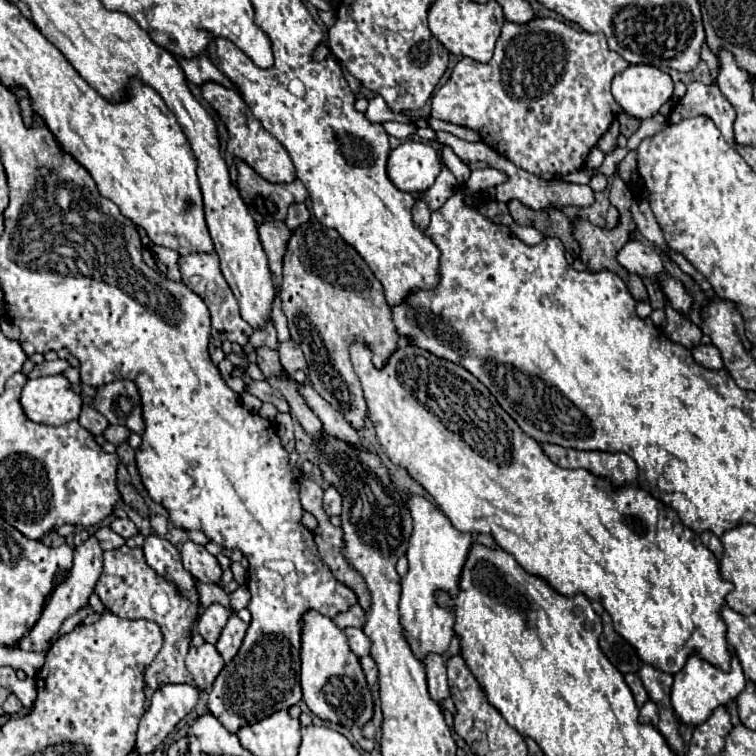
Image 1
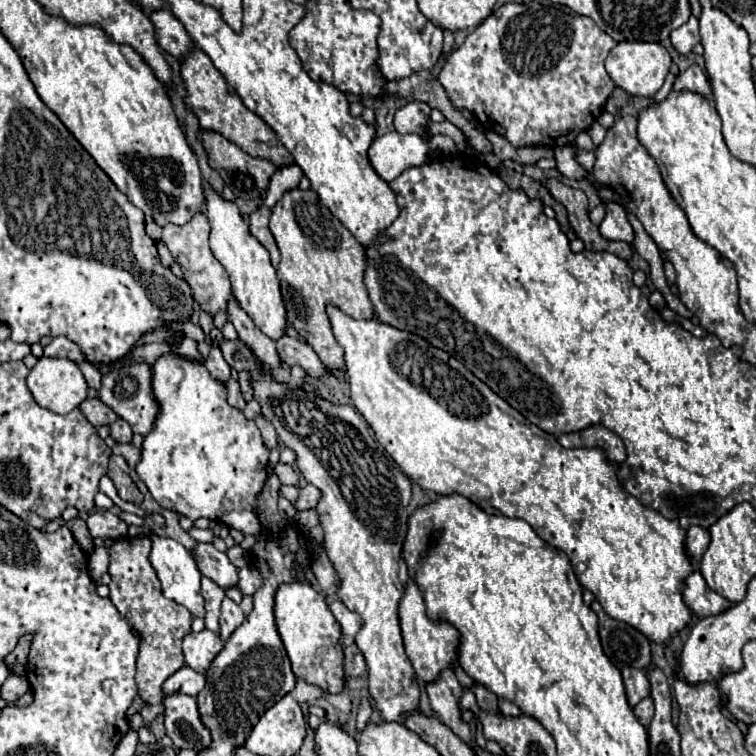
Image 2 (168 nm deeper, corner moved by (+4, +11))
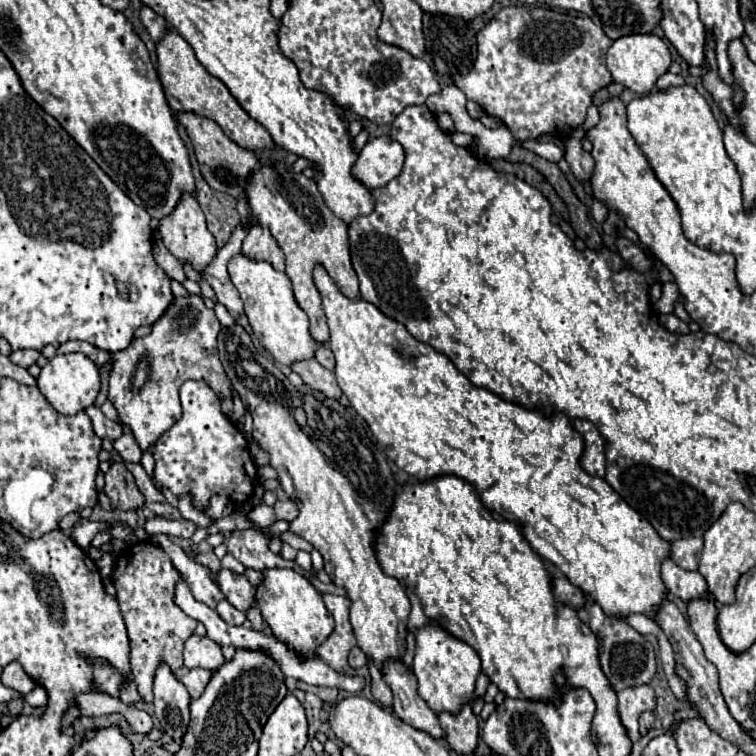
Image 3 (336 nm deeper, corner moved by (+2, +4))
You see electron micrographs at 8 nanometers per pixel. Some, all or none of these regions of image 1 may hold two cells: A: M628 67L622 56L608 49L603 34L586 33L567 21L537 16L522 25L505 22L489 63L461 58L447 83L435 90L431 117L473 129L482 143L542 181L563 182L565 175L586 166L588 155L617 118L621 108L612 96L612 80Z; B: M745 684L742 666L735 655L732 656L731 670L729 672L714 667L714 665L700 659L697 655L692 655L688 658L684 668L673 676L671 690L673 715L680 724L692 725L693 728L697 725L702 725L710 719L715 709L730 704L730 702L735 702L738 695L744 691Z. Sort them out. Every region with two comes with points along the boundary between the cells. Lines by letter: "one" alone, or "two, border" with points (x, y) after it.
A: one
B: one

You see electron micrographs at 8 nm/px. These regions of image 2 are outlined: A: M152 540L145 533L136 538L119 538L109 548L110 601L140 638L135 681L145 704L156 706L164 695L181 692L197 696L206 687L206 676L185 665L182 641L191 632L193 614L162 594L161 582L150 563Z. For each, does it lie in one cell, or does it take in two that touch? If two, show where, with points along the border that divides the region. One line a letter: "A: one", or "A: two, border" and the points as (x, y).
A: two, border (185, 665), (174, 671), (163, 682), (162, 692), (164, 694)

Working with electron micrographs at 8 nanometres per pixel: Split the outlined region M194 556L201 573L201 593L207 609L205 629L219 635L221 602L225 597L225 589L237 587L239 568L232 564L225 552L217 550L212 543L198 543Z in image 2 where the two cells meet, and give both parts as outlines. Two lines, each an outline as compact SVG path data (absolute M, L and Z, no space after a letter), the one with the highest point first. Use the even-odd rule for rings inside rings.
M198 543L194 556L201 575L210 578L222 589L237 587L239 568L232 564L225 552L217 550L212 543Z
M201 575L201 593L207 609L205 629L219 635L219 613L222 599L225 597L225 589L222 589L221 586L218 586L218 584L207 576Z

